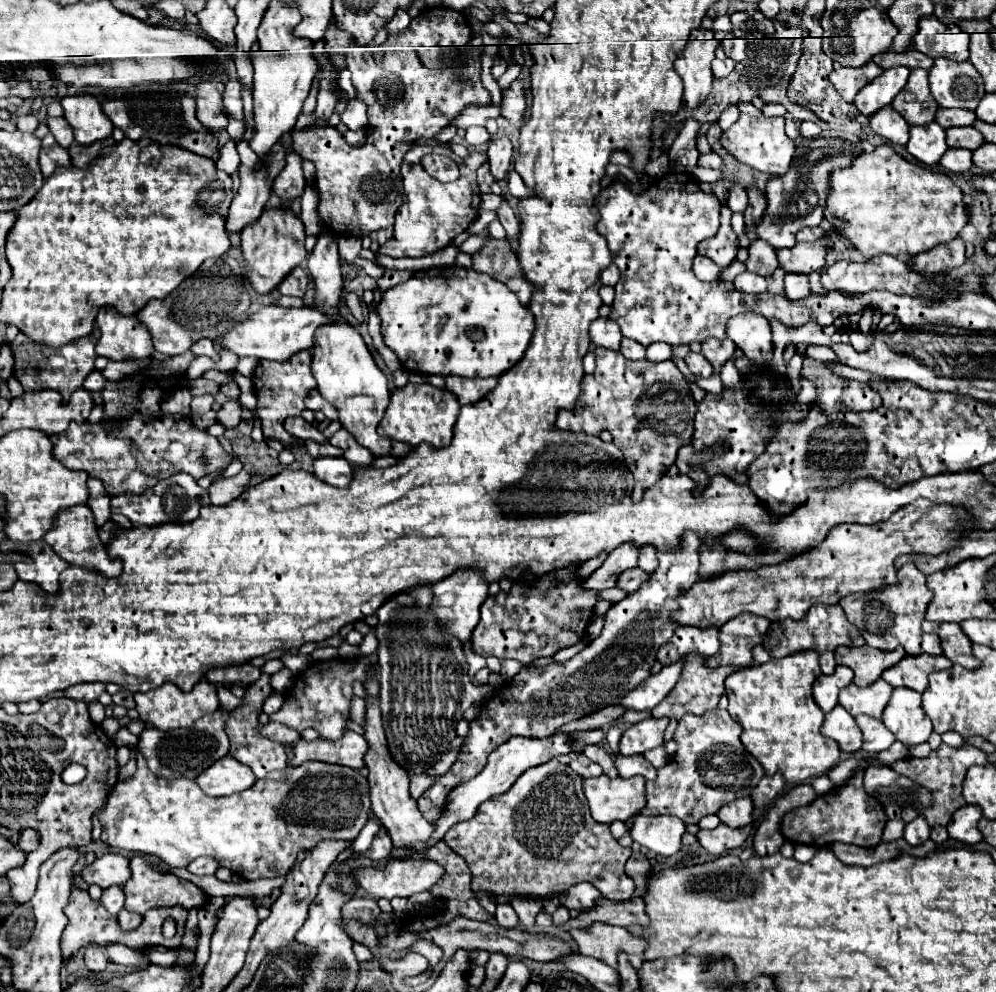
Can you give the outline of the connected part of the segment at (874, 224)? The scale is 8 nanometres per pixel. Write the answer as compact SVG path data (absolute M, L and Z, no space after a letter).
M890 145L876 147L872 153L860 153L858 157L854 157L850 167L836 169L830 175L830 197L826 197L824 219L838 235L846 237L854 245L854 249L858 249L866 259L882 253L894 257L914 257L918 253L924 253L926 249L932 249L934 245L952 241L968 223L962 191L952 183L952 179L944 173L934 173L922 165L902 159Z

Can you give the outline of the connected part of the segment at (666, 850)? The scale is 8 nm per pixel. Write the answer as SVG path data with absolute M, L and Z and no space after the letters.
M638 815L630 829L632 839L658 855L674 855L680 851L682 835L686 831L686 823L678 817L660 815L646 817Z

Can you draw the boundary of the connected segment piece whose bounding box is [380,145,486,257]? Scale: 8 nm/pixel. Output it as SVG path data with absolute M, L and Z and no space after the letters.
M414 145L414 147L410 147L410 151L406 153L406 157L402 161L402 179L404 179L404 195L402 197L404 197L404 201L402 201L402 209L398 209L398 213L396 213L392 239L388 239L380 247L382 255L390 255L390 257L424 257L424 255L436 253L436 251L448 247L448 243L456 235L466 231L468 225L480 213L480 191L478 191L478 185L476 185L476 169L486 161L486 153L470 153L466 159L454 157L454 161L460 167L460 177L454 183L440 183L440 181L432 179L424 171L424 167L420 165L422 157L424 157L424 145Z

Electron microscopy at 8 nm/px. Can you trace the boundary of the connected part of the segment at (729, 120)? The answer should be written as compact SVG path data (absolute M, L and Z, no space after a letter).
M730 105L730 107L728 107L728 109L718 117L718 125L720 125L720 129L726 131L730 125L734 125L736 119L738 119L738 115L740 115L738 107L736 107L736 105Z

